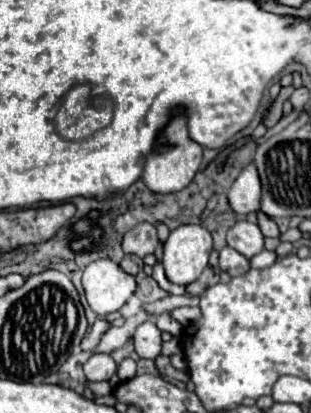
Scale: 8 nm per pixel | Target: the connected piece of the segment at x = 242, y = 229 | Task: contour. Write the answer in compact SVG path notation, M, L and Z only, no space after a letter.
M237 222L227 232L227 244L241 252L245 258L253 258L263 250L263 234L253 222Z

